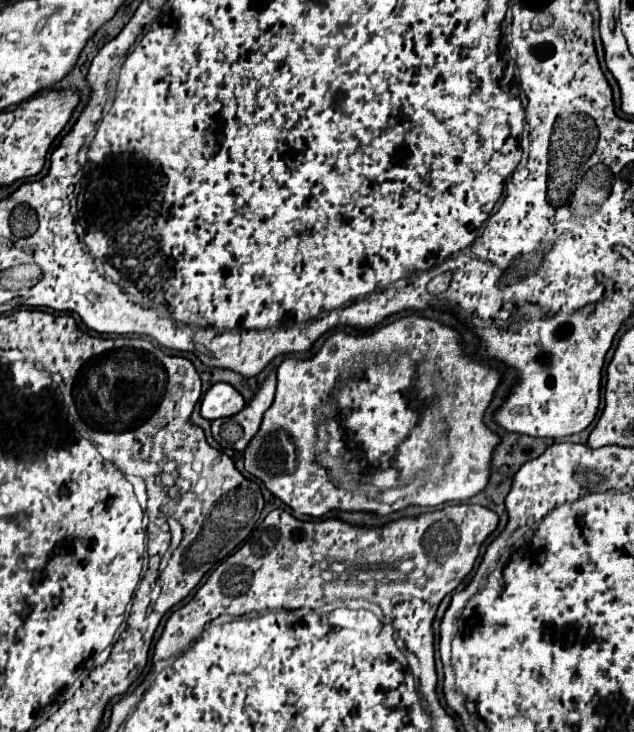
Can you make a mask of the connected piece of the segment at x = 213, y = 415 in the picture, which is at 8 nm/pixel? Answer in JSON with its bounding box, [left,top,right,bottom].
[202,382,244,420]

